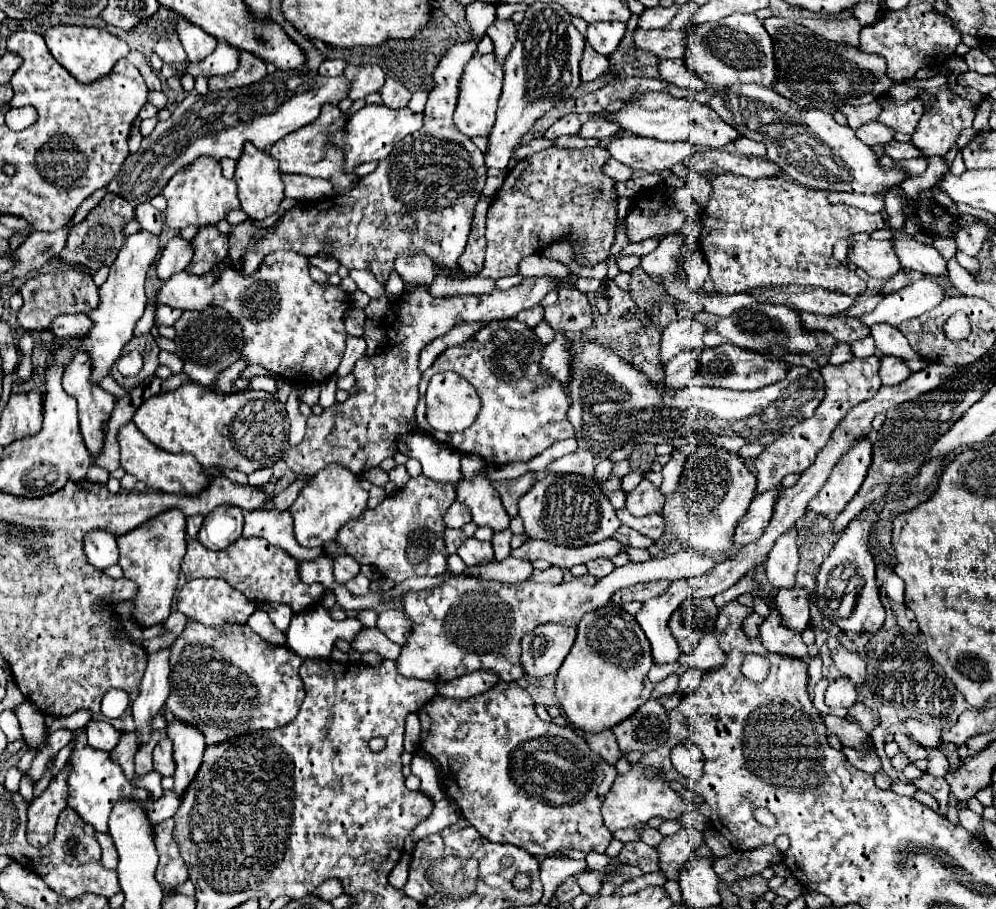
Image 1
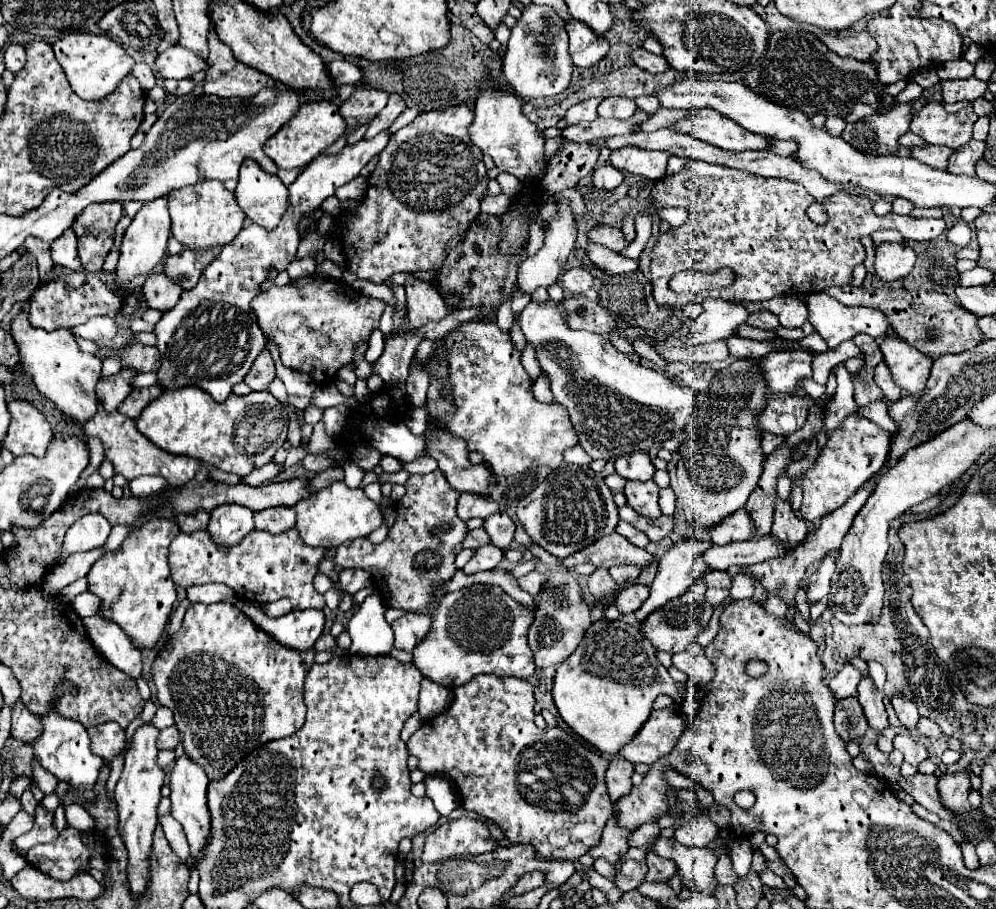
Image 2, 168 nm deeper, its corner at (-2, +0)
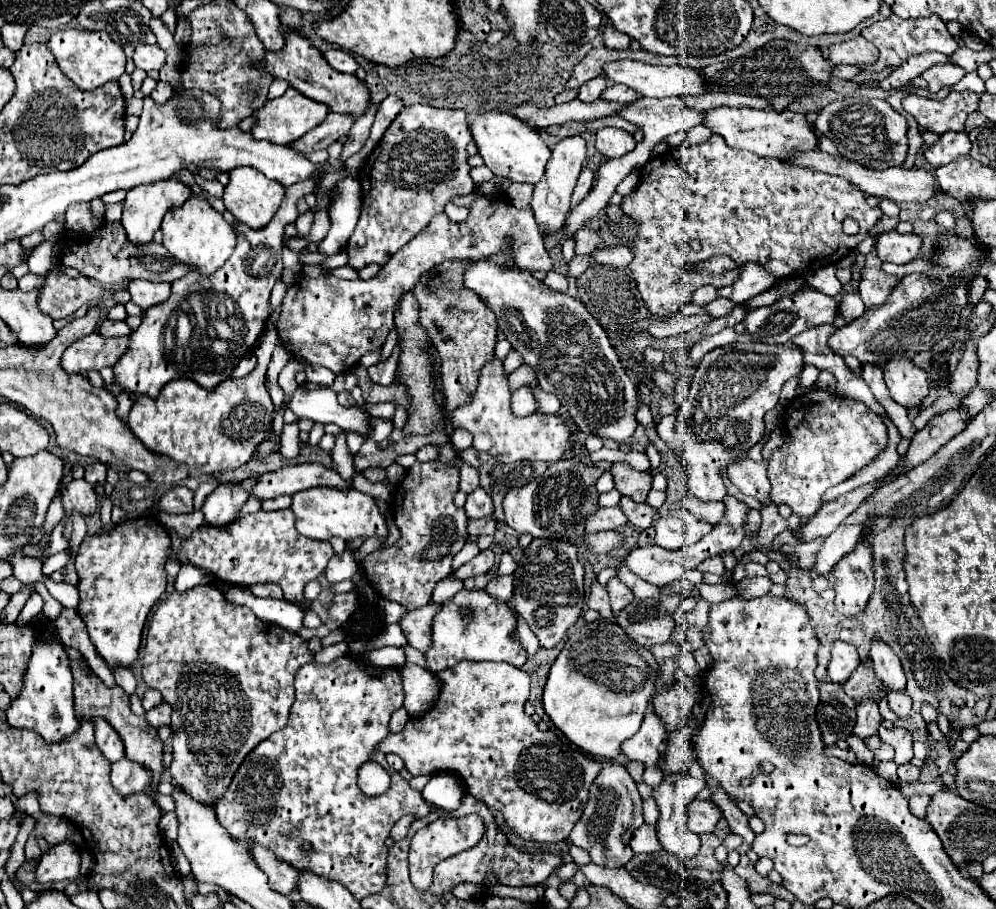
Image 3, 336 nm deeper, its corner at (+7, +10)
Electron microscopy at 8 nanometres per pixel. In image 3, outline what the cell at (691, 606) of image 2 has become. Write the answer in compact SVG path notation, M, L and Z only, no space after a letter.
M634 599L628 607L618 613L616 619L622 629L640 645L650 649L656 643L670 641L670 635L676 627L674 617L666 613L658 599Z

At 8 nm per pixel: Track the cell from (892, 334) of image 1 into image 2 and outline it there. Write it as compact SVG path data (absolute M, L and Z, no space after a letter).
M885 337L879 347L897 387L901 387L905 395L921 395L931 373L931 357L899 337Z

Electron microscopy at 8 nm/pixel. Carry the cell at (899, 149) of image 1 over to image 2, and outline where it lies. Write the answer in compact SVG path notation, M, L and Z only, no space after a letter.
M925 145L921 149L911 149L911 155L919 159L921 163L927 163L929 167L935 167L937 171L947 169L947 161L953 155L951 147L935 147L935 145Z

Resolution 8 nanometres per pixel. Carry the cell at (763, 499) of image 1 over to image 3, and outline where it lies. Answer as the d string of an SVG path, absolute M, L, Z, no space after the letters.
M690 495L686 497L684 507L686 507L694 517L708 521L712 527L716 527L718 521L720 521L720 519L724 517L724 513L726 513L726 505L724 505L722 501L718 501L718 503L702 503L702 501L698 501L696 497L690 497Z

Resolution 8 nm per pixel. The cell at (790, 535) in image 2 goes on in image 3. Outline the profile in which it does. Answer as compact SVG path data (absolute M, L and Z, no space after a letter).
M750 459L738 461L738 463L730 465L728 477L744 495L758 499L762 505L770 505L772 503L772 499L770 499L772 485L766 477L766 467L768 467L766 459L762 459L762 461L750 461Z

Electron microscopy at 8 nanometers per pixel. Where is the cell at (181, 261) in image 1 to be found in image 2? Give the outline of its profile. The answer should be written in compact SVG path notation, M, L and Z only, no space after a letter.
M159 273L159 275L149 275L147 277L147 281L141 287L141 297L143 297L143 301L149 309L169 311L177 305L181 291L183 289L179 285L171 283L169 277Z

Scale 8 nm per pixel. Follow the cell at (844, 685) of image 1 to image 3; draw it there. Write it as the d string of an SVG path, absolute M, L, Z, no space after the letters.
M836 641L832 645L832 659L828 665L828 677L830 681L836 683L844 683L846 677L850 677L850 673L860 665L858 653L854 649L854 645L844 643L844 641Z

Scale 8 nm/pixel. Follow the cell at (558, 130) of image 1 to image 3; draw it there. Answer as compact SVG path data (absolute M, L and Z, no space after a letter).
M596 77L596 79L590 79L590 81L586 81L580 89L578 89L578 95L576 95L576 99L578 101L582 101L582 103L592 103L592 101L596 101L598 97L600 97L600 93L602 93L602 89L606 89L606 79L602 79L602 77Z

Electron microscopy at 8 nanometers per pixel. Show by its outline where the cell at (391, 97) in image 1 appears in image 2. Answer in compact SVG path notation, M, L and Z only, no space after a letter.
M391 95L391 97L389 97L389 103L385 105L385 109L369 123L367 133L365 133L365 139L371 139L371 137L375 137L379 131L389 129L389 125L391 125L403 111L405 111L405 101L403 101L399 95Z

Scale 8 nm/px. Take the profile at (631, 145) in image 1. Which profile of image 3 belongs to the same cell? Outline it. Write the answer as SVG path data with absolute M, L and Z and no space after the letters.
M608 127L608 129L600 129L596 133L596 149L608 159L622 157L622 155L634 151L634 147L636 147L634 137L630 137L628 133L622 133L620 129Z

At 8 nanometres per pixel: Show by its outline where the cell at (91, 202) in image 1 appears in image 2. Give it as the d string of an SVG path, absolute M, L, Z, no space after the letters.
M67 229L61 237L57 237L51 243L51 259L53 263L65 265L73 271L83 271L79 257L77 257L77 239L75 239L73 229Z

